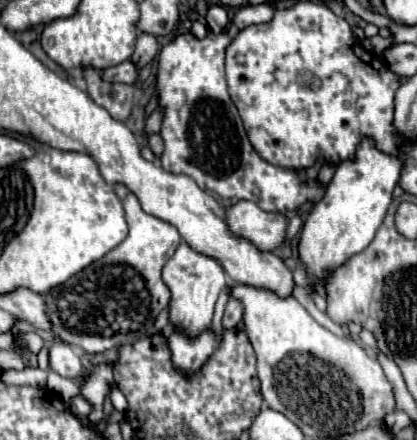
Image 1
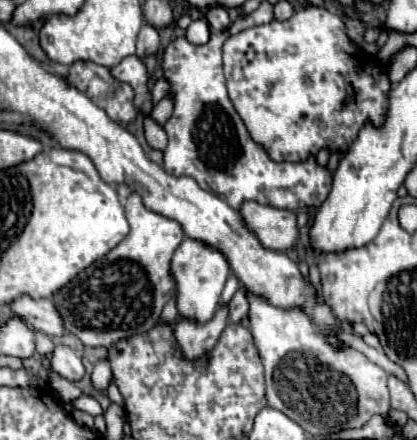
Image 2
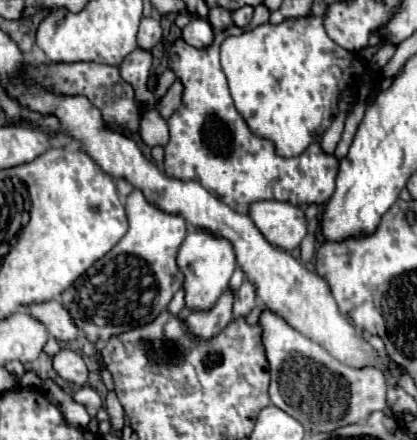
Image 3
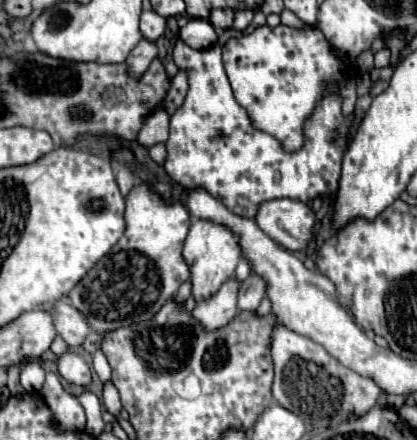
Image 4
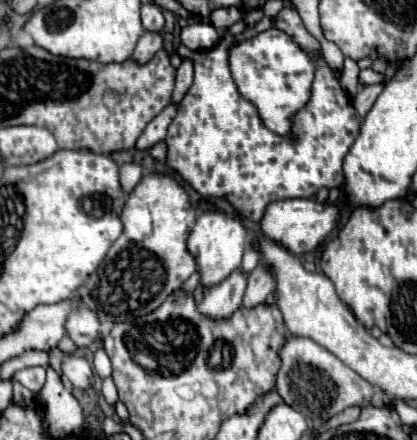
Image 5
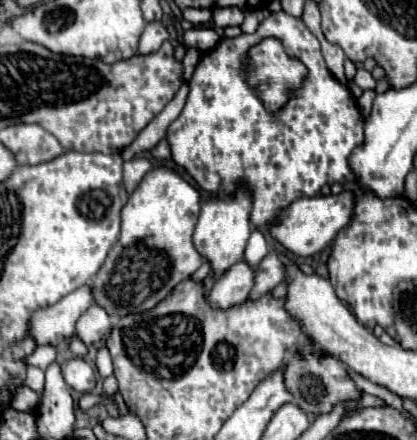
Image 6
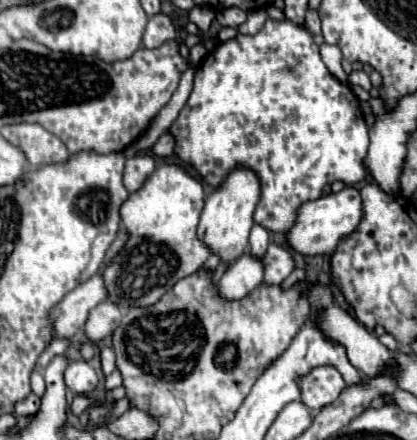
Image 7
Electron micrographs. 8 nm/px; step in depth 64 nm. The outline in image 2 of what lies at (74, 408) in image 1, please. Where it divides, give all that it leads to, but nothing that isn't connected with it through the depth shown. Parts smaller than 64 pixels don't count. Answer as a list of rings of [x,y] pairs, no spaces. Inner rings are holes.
[[[83,394],[76,400],[72,401],[71,405],[73,408],[86,412],[93,417],[104,414],[100,404],[91,395]]]

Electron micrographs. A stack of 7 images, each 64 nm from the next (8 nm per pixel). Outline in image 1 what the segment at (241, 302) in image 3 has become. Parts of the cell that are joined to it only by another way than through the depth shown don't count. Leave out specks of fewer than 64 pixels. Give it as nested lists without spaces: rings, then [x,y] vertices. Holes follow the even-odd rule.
[[[228,300],[226,308],[224,308],[224,316],[222,316],[222,326],[224,330],[230,330],[234,326],[238,326],[238,322],[242,320],[242,308],[240,308],[240,302],[238,300]]]

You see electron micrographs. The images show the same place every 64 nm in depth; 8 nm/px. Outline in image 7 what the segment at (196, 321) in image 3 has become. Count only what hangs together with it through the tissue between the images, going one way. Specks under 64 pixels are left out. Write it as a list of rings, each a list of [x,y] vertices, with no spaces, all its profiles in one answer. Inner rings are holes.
[[[244,254],[228,266],[216,290],[222,300],[240,300],[246,298],[260,284],[262,284],[262,262],[252,258],[250,254]]]

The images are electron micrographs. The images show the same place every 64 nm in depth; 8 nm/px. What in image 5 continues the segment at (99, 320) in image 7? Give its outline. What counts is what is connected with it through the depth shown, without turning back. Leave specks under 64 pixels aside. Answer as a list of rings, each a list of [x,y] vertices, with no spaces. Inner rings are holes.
[[[80,306],[68,314],[64,328],[66,328],[66,336],[72,338],[76,348],[84,348],[98,336],[100,322],[96,318],[96,312]]]

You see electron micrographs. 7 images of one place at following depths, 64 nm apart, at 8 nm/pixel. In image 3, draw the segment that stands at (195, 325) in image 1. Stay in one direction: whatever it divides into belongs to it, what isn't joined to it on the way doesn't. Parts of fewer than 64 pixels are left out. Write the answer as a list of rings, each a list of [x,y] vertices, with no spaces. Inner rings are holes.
[[[190,228],[180,250],[178,250],[178,256],[176,256],[176,262],[178,262],[178,268],[182,270],[184,274],[184,300],[186,300],[186,308],[194,310],[194,312],[208,312],[216,300],[220,298],[220,294],[226,290],[228,286],[228,280],[236,268],[236,258],[234,258],[234,250],[232,246],[228,244],[228,240],[224,238],[216,238],[216,236],[210,236],[208,232],[204,230],[194,230]]]

